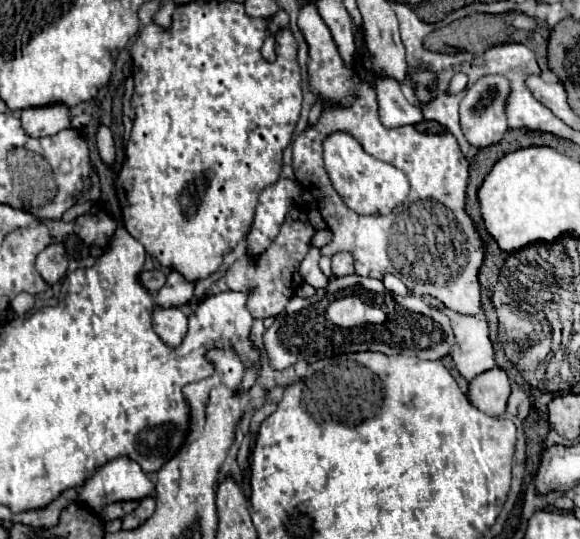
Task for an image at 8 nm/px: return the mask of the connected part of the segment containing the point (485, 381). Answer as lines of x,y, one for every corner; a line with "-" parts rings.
493,367
489,371
479,373
469,381
469,399
471,403
487,413
487,415
501,415
507,407
507,395
511,393
511,381
507,373
499,367

